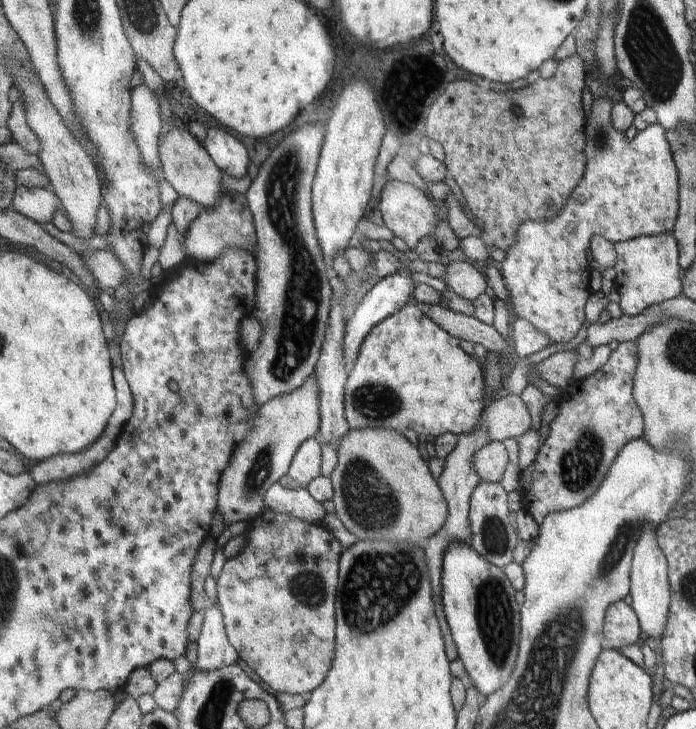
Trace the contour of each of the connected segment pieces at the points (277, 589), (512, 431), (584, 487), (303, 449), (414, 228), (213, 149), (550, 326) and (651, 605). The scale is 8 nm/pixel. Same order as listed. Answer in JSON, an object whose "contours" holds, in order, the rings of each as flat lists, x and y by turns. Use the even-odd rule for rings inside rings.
{"contours":[[[267,507,263,514,256,516,253,522,249,523,249,543,243,552,235,557,227,559,221,576,216,580,218,584,218,600,223,608,226,628,229,640,240,652,240,658,253,670,260,678,269,684,277,692,287,692,289,694,300,694,308,697,310,693,319,688,328,678,329,671,332,669,333,661,336,659,336,636,335,636,335,610,336,592,339,590,340,580,340,558,344,552,344,545,323,523,310,523,302,521,297,517,277,513]],[[508,393,490,403,483,416,494,440,518,439,530,429,530,416,520,395]],[[634,341,619,343,617,348,611,351,605,364,602,364,597,368,597,370,590,374,589,378,572,380,563,390,561,390,562,395,555,401,558,412,555,418,549,423,549,434,547,434,547,438,542,442,535,460,533,460,533,462,526,468,531,472,531,478,529,478,528,481,529,489,523,489,523,491,520,492,521,508,531,516,537,526,539,526,543,522,545,516,549,514,557,511,568,511,569,509,579,507,580,504,583,504,585,500,595,492,595,489,599,484,601,484,601,481,604,480,607,467,612,463,615,456,617,456,617,451,619,451,628,440,633,440,643,436,644,424,642,423,642,416,632,397,632,374,634,373,636,365,636,348,634,344]],[[316,437,307,439,297,451,292,467,281,483,288,489,307,489,308,486,322,475,323,449]],[[389,181,379,198,379,209,383,224,389,227,394,236,398,236,415,250,415,246,425,238,436,234,438,225,449,220,450,204,446,201,435,201,425,191,417,186,401,181]],[[225,126,209,128,204,147,208,149,209,154,223,172,237,178,247,174,249,152,245,144,231,135]],[[601,97,593,99,584,125,584,172,567,203,555,218,545,221,521,223,517,242,506,250,502,263,502,275,511,291,514,312,530,322,539,332,545,333,550,342,571,340,584,321,583,305,589,296,590,267,585,248,593,235,602,236,607,242,619,243,672,232,678,213,678,172,676,171,664,128,655,123,627,139,610,123,612,102]],[[646,523,642,526,630,562,629,588,631,595,630,607,636,614,640,632,647,638,652,638,652,643,657,643,665,628,668,604,670,599,669,585,667,580,667,563,661,549,657,546,654,533,655,526]]]}

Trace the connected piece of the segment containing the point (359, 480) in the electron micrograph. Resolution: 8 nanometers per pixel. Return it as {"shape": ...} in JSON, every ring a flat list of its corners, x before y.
{"shape":[[368,428,361,430,350,430,345,438,342,439,338,446,339,462,336,471,330,476,334,486,334,506,336,515,341,522,350,530,359,541,383,540,383,541,407,541,410,543,420,544,422,540,428,539,430,536,436,535,444,524,447,523,449,516,448,502,444,492,440,487,439,480,433,476,428,462,421,458,421,452,417,447,413,446,407,438,399,431,386,428]]}

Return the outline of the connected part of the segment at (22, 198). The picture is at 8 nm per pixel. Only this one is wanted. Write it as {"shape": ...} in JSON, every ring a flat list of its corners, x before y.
{"shape":[[22,185,15,187,13,209,40,225,53,223,54,216,60,211,67,214,60,197,54,191]]}

